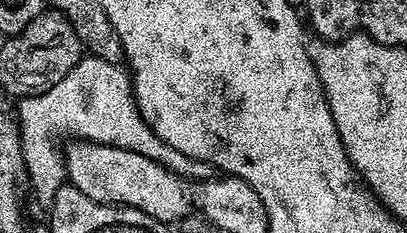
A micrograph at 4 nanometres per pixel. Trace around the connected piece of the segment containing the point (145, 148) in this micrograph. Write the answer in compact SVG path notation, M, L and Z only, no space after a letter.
M83 56L76 68L72 68L64 80L48 88L48 92L17 99L16 117L28 182L34 185L34 194L43 204L53 202L56 192L67 181L64 150L61 145L58 147L61 138L128 148L132 152L140 152L140 156L148 156L148 160L168 167L187 180L205 180L212 174L208 163L197 162L184 156L184 152L176 152L176 148L156 136L153 125L138 110L131 75L117 62Z

